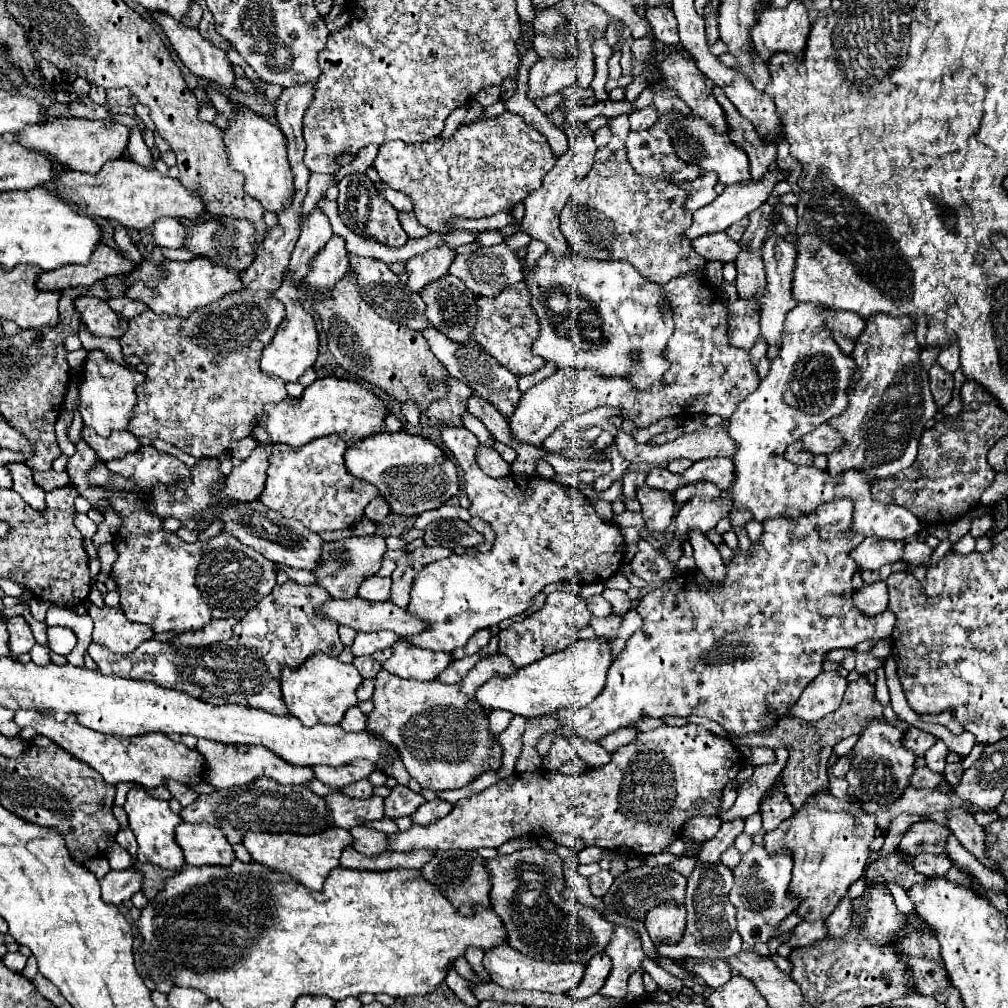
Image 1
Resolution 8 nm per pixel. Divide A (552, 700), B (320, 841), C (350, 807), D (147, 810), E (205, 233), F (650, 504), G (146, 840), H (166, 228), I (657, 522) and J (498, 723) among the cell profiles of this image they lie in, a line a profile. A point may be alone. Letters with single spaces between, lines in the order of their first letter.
A
B
C
D G
E
F I
H
J

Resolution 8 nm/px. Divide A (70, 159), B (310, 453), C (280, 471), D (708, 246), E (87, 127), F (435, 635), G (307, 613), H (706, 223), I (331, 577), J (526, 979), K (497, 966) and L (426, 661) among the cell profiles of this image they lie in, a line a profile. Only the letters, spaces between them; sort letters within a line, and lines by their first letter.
A E
B C
D
F
G
H
I
J K
L

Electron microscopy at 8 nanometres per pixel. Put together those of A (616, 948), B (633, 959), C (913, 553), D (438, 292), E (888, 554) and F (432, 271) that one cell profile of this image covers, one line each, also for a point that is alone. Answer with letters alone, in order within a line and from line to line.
A B
C
D
E
F

